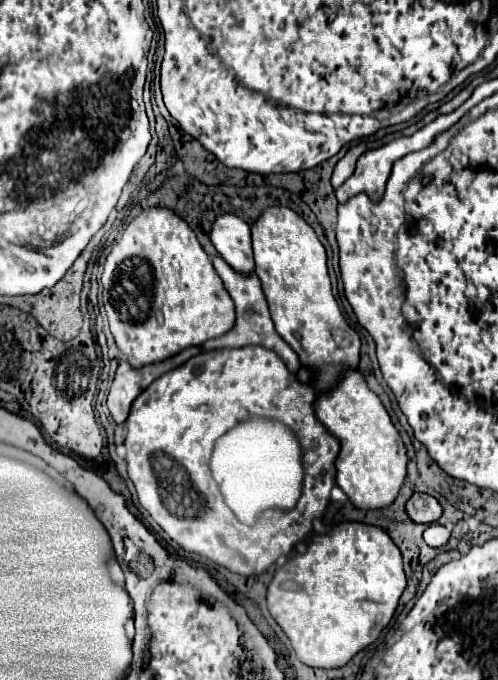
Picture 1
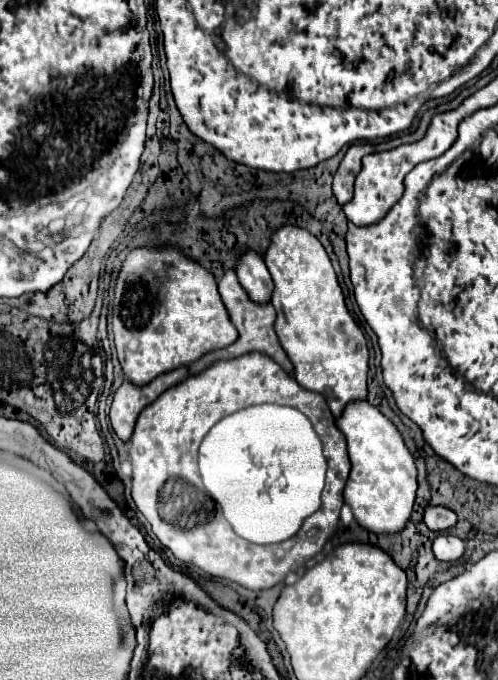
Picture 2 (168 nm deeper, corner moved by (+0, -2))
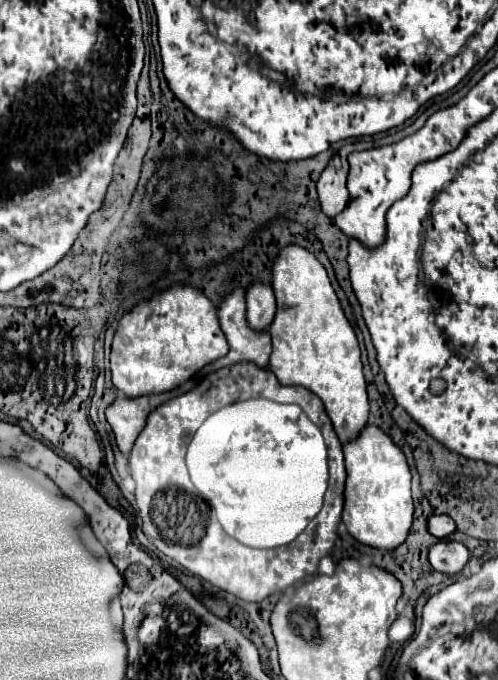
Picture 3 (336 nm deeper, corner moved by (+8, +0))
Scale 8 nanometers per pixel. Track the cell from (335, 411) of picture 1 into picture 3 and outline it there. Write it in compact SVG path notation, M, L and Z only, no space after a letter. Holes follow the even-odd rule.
M365 424L355 440L343 444L345 454L345 504L343 522L349 534L361 544L393 550L403 544L413 522L413 498L411 498L411 472L403 450L373 424Z

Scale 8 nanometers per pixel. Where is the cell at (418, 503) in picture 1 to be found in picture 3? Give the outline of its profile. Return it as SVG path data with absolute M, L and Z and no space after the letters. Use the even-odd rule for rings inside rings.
M431 514L427 518L427 526L435 538L447 538L455 530L455 522L443 514Z

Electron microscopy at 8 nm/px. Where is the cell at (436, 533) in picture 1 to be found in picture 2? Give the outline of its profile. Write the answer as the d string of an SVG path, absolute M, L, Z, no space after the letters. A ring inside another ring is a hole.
M439 534L433 542L433 554L439 562L457 562L465 552L465 542L451 534Z

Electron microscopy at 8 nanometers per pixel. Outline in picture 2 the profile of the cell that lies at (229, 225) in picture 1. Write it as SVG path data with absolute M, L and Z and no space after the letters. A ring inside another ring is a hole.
M245 252L237 264L237 276L249 298L257 304L267 304L273 294L273 280L263 262L255 252Z

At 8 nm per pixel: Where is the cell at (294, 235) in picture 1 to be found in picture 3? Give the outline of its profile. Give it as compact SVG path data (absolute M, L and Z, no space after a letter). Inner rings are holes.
M297 244L283 246L273 260L271 274L277 312L269 326L273 338L269 368L281 384L297 384L317 394L325 404L339 440L347 442L359 434L369 416L367 384L355 330L343 314L325 266L313 252Z

